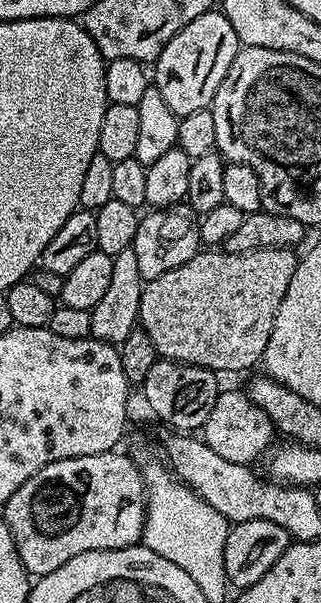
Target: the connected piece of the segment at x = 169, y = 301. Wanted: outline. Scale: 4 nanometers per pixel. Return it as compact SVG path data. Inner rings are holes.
M207 248L195 254L193 260L181 264L181 268L173 268L173 272L165 272L165 276L157 276L144 285L141 292L141 308L139 309L138 325L149 332L149 340L153 340L156 355L160 359L173 362L186 362L189 366L204 366L206 370L224 372L223 370L247 370L250 366L260 365L265 344L269 344L269 332L273 332L273 324L277 316L277 308L281 308L281 300L285 300L285 292L289 288L289 280L293 280L296 251L291 248L261 248L244 254L228 254L219 248Z

